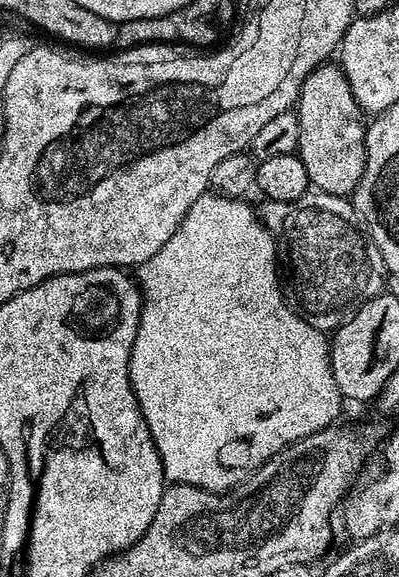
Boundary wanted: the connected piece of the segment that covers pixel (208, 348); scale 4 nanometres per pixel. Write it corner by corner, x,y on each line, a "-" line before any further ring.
206,194
200,196
191,206
191,210
187,210
187,214
183,218
183,222
175,230
175,234
171,234
171,238
167,238
167,242
159,250
159,254
155,254
147,262
143,262
136,269
135,279
141,290
141,317
139,318
139,326
135,334
135,342
131,346
131,358
129,359
129,381
133,387
135,398
139,402
139,410
143,414
143,418
147,422
147,426
151,430
151,438
155,442
155,446
159,450
159,458
163,462
163,470
165,471
166,481
174,484
190,484
196,488
202,488
208,492
227,492
230,488
235,488
241,484
250,474
260,466
263,462
267,462
279,450
283,450
289,444
295,443
296,440
307,438
311,434
315,434
319,430
330,427
338,419
337,416
341,412
341,404
343,405
343,397
339,386
335,382
335,374
331,370
331,354
329,353
330,337
326,333
321,332
315,326
311,326
309,321
301,315
300,311
289,309
287,301
281,297
281,288
277,285
277,252
279,256
279,244
275,239
272,231
265,227
265,221
255,209
249,205
250,201
245,198
234,198
232,196
223,196
220,194

